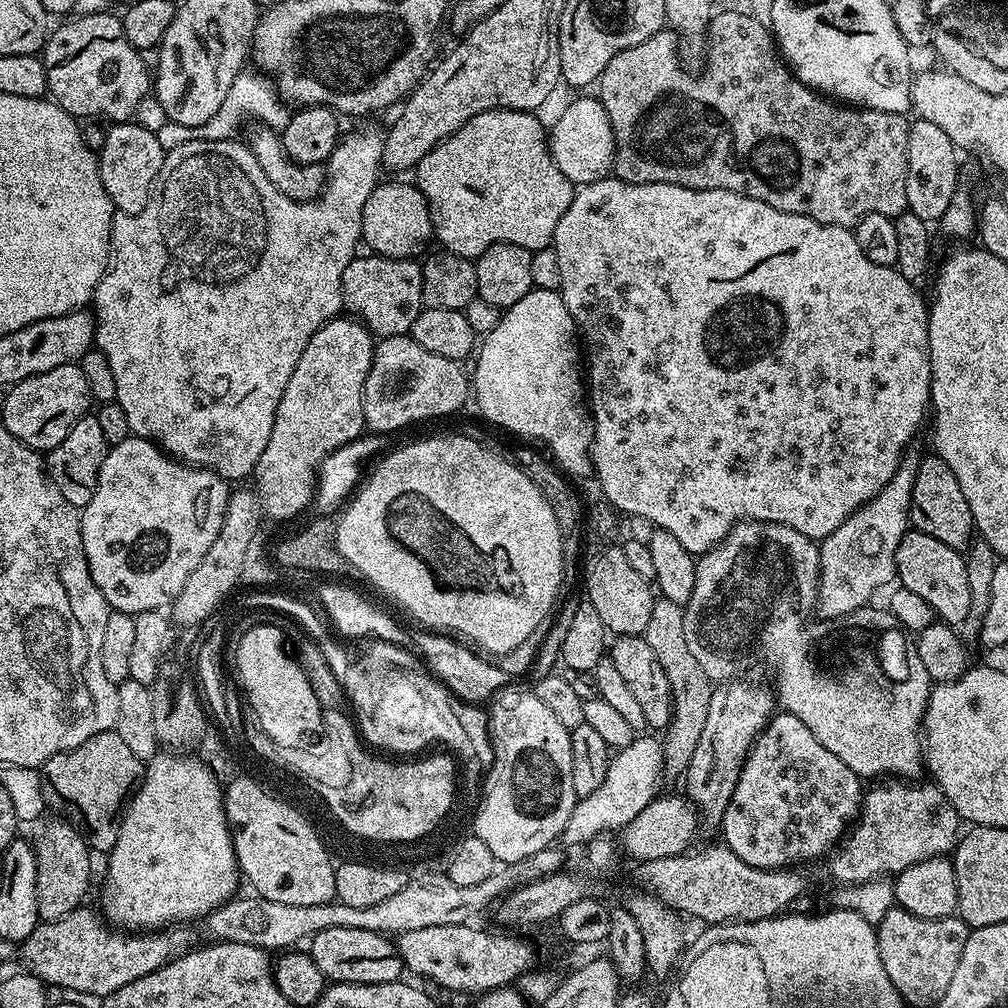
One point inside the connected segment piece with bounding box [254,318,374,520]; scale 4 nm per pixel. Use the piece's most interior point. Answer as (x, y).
(322, 409)

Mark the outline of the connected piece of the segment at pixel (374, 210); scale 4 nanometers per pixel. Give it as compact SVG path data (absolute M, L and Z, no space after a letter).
M377 183L375 190L366 198L366 206L360 215L360 234L363 243L369 244L377 256L389 256L395 260L411 260L433 239L432 219L426 198L415 183Z

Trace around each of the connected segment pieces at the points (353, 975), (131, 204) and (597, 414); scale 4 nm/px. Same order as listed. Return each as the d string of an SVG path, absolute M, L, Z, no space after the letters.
M334 926L310 938L310 954L325 981L338 984L394 984L405 975L404 959L395 943L380 932Z
M116 122L104 136L104 145L98 148L98 163L102 186L110 194L113 209L125 216L138 214L146 206L152 184L164 165L166 149L160 145L155 131L143 128L137 122Z
M605 178L605 179L603 179L603 180L595 180L595 181L594 181L594 182L593 182L593 183L592 183L592 184L586 184L586 185L583 185L583 186L580 186L580 187L577 187L577 188L576 188L576 189L575 189L575 192L574 192L574 195L573 195L573 197L572 197L572 201L571 201L571 202L570 202L570 206L569 206L569 207L568 207L568 209L567 209L567 210L566 210L566 214L562 214L562 218L561 218L561 219L560 219L560 221L559 221L559 222L558 222L558 226L557 226L557 227L556 227L556 229L555 229L555 230L554 230L554 234L553 234L553 235L552 235L552 243L551 243L551 247L553 247L553 248L555 248L555 249L556 249L556 253L557 253L557 254L558 254L558 270L562 270L562 282L561 282L561 283L560 283L560 286L559 286L559 289L558 289L558 291L559 291L559 293L560 293L560 296L561 296L561 297L562 297L562 298L563 298L563 299L564 299L564 301L565 301L565 302L566 302L566 310L570 310L570 314L571 314L571 315L572 315L572 316L573 316L573 317L574 317L574 319L575 319L575 320L576 320L576 326L577 326L577 329L578 329L578 332L579 332L579 335L580 335L580 336L581 336L581 337L582 337L582 344L583 344L583 347L584 347L584 348L585 348L585 349L586 349L586 364L587 364L587 360L588 360L588 372L587 372L587 368L586 368L586 384L587 384L587 387L588 387L588 388L589 388L589 389L590 389L590 411L591 411L591 413L592 413L592 429L593 429L593 430L594 430L594 438L593 438L593 439L592 439L592 466L593 466L593 469L594 469L594 476L595 476L595 479L597 479L597 478L598 478L598 479L600 479L600 481L598 481L598 487L599 487L599 489L600 489L600 491L601 491L601 492L603 492L603 493L604 493L604 496L605 496L605 498L606 498L606 499L608 499L608 500L609 500L609 501L610 501L610 503L611 503L611 504L612 504L612 506L613 506L613 508L615 508L615 509L616 509L616 511L617 511L617 513L620 513L620 514L623 514L623 515L624 515L624 512L625 512L625 514L626 514L626 515L628 515L628 516L641 516L641 518L642 518L642 519L644 519L644 520L649 520L649 522L650 522L650 523L652 523L652 526L655 526L655 527L656 527L656 528L661 528L661 529L662 529L662 530L666 530L666 531L667 531L667 532L669 532L669 533L670 533L670 534L674 534L674 538L678 538L678 542L682 542L682 546L686 546L686 550L687 550L687 551L688 551L688 552L691 552L691 553L693 553L693 554L703 554L703 553L706 553L706 552L708 552L708 551L709 551L709 550L711 550L711 548L713 548L713 546L715 546L715 545L716 545L716 544L719 544L719 543L720 543L720 541L721 541L721 540L723 540L723 538L724 538L724 535L726 535L726 533L728 533L728 531L729 531L729 530L731 530L731 529L732 529L732 528L733 528L733 526L735 526L735 524L738 524L738 523L740 523L740 521L742 521L742 520L765 520L765 521L766 521L766 522L774 522L774 523L775 523L775 524L785 524L785 525L786 525L786 526L790 526L790 527L791 527L791 528L793 528L793 529L794 529L794 530L798 530L798 531L799 531L799 532L801 532L801 533L802 533L802 534L806 534L806 535L807 535L807 536L809 536L809 537L810 537L810 539L811 539L811 540L815 540L815 541L817 541L817 542L820 542L820 541L822 541L822 539L824 539L824 537L826 537L826 536L828 536L828 535L829 535L829 534L831 534L831 532L832 532L832 531L834 531L834 530L836 530L836 529L838 529L838 526L840 526L840 525L841 525L841 524L842 524L842 522L845 522L845 521L846 521L846 520L847 520L847 519L848 519L848 518L850 518L850 516L851 516L851 515L852 515L852 514L854 514L854 512L855 512L855 511L858 511L858 509L859 509L859 508L860 508L860 507L861 507L861 506L863 506L863 504L865 504L865 503L867 503L867 501L868 501L868 500L870 500L870 499L874 499L874 498L875 498L875 496L876 496L876 495L877 495L877 494L878 494L878 493L879 493L879 491L880 491L880 490L882 490L882 488L883 488L883 487L884 487L884 486L886 486L886 484L887 484L887 483L888 483L888 482L890 482L890 480L891 480L891 479L892 479L892 478L893 478L893 476L894 476L894 474L895 474L895 471L896 471L896 470L898 470L898 468L899 468L899 466L900 466L900 458L901 458L901 456L903 456L903 455L904 455L904 453L905 453L905 451L906 451L906 449L907 449L907 448L908 448L908 447L909 447L909 445L911 445L911 444L912 444L912 443L913 443L913 442L911 442L911 440L912 440L912 439L914 439L914 438L915 438L915 436L916 436L916 431L918 431L918 430L919 430L919 428L920 428L920 423L922 423L922 422L923 422L923 420L924 420L924 415L925 415L925 416L926 416L926 417L927 417L927 416L928 416L928 415L929 415L929 412L930 412L930 401L931 401L931 398L932 398L932 359L931 359L931 358L930 358L930 354L929 354L929 353L928 353L928 309L929 309L929 305L928 305L928 304L927 304L927 303L926 303L926 300L925 300L925 304L924 304L924 300L923 300L923 298L922 298L922 297L920 297L920 292L919 292L919 290L918 290L918 289L916 289L916 288L919 288L919 287L917 287L917 285L916 285L916 284L915 284L915 283L913 283L913 281L911 281L911 280L907 280L907 279L906 279L906 278L902 278L902 274L901 274L901 273L900 273L900 272L898 272L898 271L896 271L896 269L895 269L895 267L890 267L890 268L887 268L887 267L886 267L886 266L878 266L878 265L877 265L877 264L875 264L875 263L874 263L874 262L870 262L870 258L866 258L866 254L862 254L862 246L858 246L858 242L857 242L857 241L856 241L856 233L855 233L855 231L853 231L853 229L852 229L852 228L843 228L843 227L842 227L842 226L838 226L838 225L837 225L837 224L820 224L820 223L818 223L818 221L816 221L816 220L811 220L811 219L810 219L810 218L806 218L806 217L805 217L805 216L799 216L799 215L798 215L798 214L790 214L790 213L789 213L789 212L783 212L783 211L782 211L782 210L778 210L778 209L777 209L777 208L775 208L775 207L774 207L774 206L766 206L766 202L762 202L762 201L761 201L761 200L755 200L755 199L754 199L754 198L750 198L750 197L749 197L749 196L743 196L743 195L742 195L742 194L734 194L734 193L733 193L733 192L731 192L731 191L730 191L730 190L710 190L710 189L709 189L709 188L707 188L707 189L706 189L706 190L698 190L698 189L696 189L696 188L687 188L687 187L686 187L686 186L678 186L678 185L677 185L677 184L627 184L627 183L626 183L626 181L625 181L625 180L617 180L617 179L615 179L615 178Z

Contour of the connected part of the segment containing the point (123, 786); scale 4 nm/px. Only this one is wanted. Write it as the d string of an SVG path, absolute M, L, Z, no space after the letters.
M113 730L94 734L94 738L86 738L82 746L74 746L74 750L66 750L54 754L42 765L44 778L44 794L49 805L57 808L59 815L67 820L73 828L80 832L80 836L93 853L111 852L114 842L118 842L118 830L122 813L126 807L126 801L133 795L134 789L142 779L142 762L129 749L119 734Z

